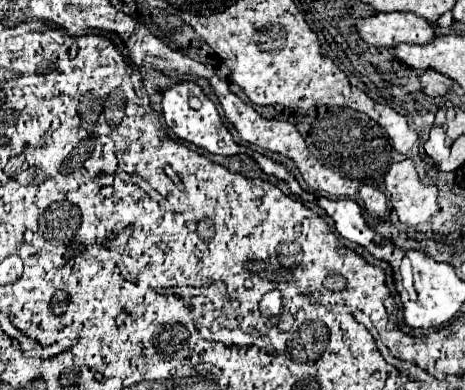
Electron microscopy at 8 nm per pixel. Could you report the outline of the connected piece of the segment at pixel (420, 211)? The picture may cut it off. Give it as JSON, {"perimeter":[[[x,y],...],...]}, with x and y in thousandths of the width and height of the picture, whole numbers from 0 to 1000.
{"perimeter":[[[865,410],[839,426],[826,456],[830,487],[839,492],[843,533],[856,564],[873,579],[895,579],[916,569],[938,544],[938,477],[912,477],[899,462],[886,410]]]}

